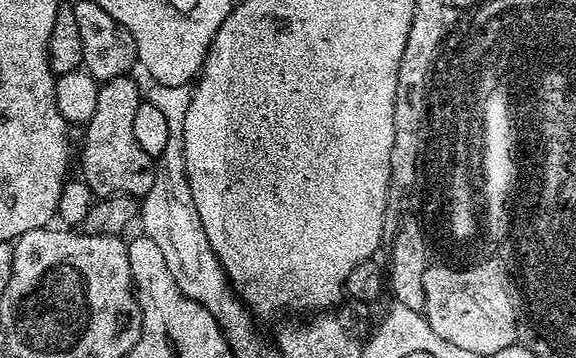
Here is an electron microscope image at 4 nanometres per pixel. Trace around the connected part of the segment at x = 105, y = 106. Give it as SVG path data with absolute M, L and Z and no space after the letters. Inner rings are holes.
M132 75L120 76L119 78L111 78L104 81L100 85L98 90L98 97L96 99L95 112L91 115L91 118L87 124L84 125L83 131L85 131L85 145L81 148L81 176L86 188L94 197L100 198L102 196L131 196L134 198L143 198L147 194L147 190L151 190L151 182L155 182L155 160L154 157L147 154L147 150L143 150L143 146L139 146L139 142L135 142L135 114L139 111L139 106L143 103L143 88L133 81Z

